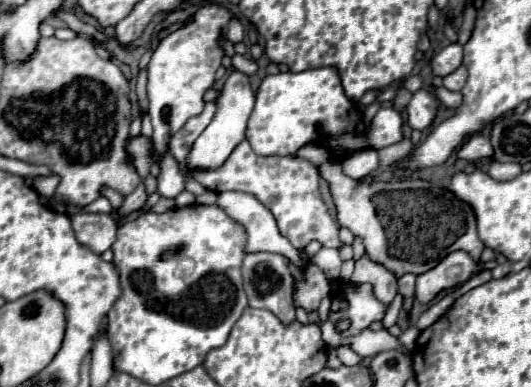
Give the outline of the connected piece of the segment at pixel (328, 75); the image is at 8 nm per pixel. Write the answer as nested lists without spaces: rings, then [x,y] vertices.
[[[319,67],[319,69],[307,69],[307,71],[299,71],[299,73],[285,71],[285,73],[267,75],[261,81],[259,91],[255,93],[255,107],[247,121],[245,133],[247,133],[247,141],[253,147],[253,151],[263,157],[269,157],[269,155],[285,157],[285,155],[297,153],[307,143],[319,143],[321,147],[325,147],[331,153],[331,161],[343,161],[349,155],[353,155],[355,151],[383,149],[387,145],[403,141],[403,119],[395,109],[383,107],[375,113],[371,125],[365,125],[361,111],[343,93],[339,71],[335,67]]]

